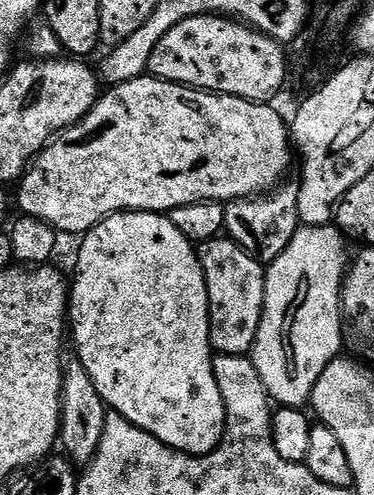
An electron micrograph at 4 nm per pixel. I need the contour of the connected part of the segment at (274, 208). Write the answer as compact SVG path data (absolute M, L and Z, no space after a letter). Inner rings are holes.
M283 184L265 194L253 198L237 198L234 202L225 203L226 229L225 233L248 256L258 262L269 264L292 244L292 236L296 236L299 228L298 220L298 187L297 185Z

